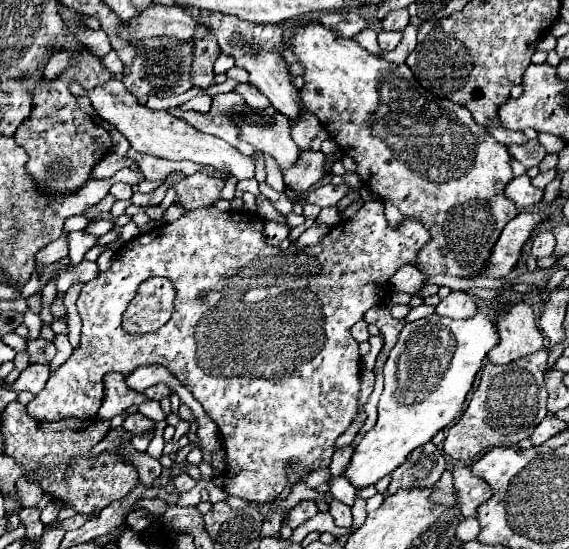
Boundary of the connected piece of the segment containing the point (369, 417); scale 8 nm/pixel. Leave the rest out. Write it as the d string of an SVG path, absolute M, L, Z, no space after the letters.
M376 374L376 384L374 384L374 392L370 394L370 398L368 398L368 402L364 404L364 412L366 412L366 422L362 424L362 428L358 430L358 434L356 434L356 438L354 438L354 442L352 442L352 448L356 448L358 444L360 444L360 440L364 438L364 434L370 430L370 428L374 428L374 424L376 424L376 404L378 404L378 398L380 398L380 394L382 394L382 374Z

